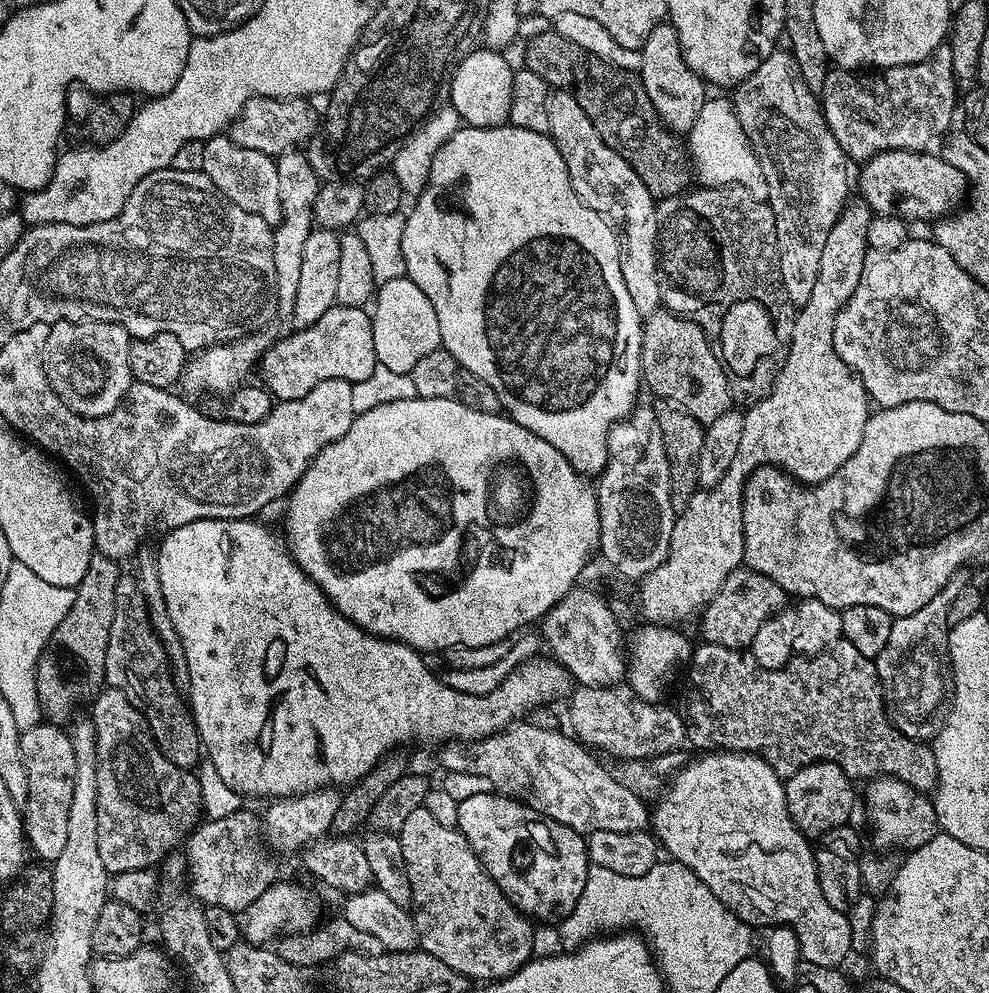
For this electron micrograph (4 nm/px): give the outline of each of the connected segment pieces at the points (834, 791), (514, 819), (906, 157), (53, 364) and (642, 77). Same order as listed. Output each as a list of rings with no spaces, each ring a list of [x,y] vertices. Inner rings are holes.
[[[818,762],[798,770],[798,774],[784,780],[786,806],[790,810],[790,818],[798,826],[798,830],[809,838],[819,838],[826,830],[834,830],[834,826],[842,826],[853,818],[852,807],[856,804],[854,782],[834,762]]]
[[[495,790],[459,801],[456,827],[502,894],[525,916],[536,922],[559,922],[578,906],[590,867],[588,846],[581,833]]]
[[[886,150],[863,161],[859,195],[873,213],[895,214],[905,222],[935,222],[955,213],[957,208],[965,203],[970,189],[962,170],[950,166],[950,162],[946,162],[943,155],[931,156],[930,153],[928,150]]]
[[[59,320],[49,327],[44,351],[44,369],[48,372],[50,386],[74,414],[86,418],[110,414],[124,401],[128,387],[134,383],[128,361],[129,343],[128,331],[121,324],[101,320]]]
[[[662,22],[654,26],[654,30],[650,30],[650,38],[646,38],[646,42],[638,50],[638,60],[639,56],[638,79],[643,84],[664,127],[677,134],[691,132],[698,118],[698,110],[702,110],[706,103],[704,96],[706,81],[698,74],[694,74],[690,66],[686,66],[686,58],[682,58],[682,46],[678,42],[674,25],[671,22]]]

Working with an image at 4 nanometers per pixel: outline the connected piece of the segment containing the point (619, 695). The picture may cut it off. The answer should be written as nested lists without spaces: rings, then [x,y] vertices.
[[[580,686],[571,693],[568,702],[575,739],[597,753],[609,752],[609,757],[617,760],[645,760],[675,752],[685,743],[683,715],[672,708],[662,708],[659,703],[644,701],[628,686]]]

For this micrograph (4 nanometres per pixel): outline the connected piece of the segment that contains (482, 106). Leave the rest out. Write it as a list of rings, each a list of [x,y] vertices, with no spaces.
[[[477,46],[457,64],[448,95],[450,106],[458,110],[461,121],[470,128],[498,128],[509,123],[512,97],[513,65],[508,65],[505,53],[487,46]]]

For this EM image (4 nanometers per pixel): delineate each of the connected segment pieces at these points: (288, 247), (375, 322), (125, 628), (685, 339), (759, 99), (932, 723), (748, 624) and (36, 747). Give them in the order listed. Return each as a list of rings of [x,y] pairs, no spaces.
[[[303,151],[283,152],[281,156],[275,157],[275,161],[278,170],[278,194],[282,206],[280,222],[275,225],[272,233],[276,298],[279,311],[290,314],[294,310],[294,298],[298,294],[298,277],[302,274],[302,246],[306,246],[306,238],[314,227],[312,204],[318,198],[322,181],[310,166]]]
[[[407,276],[394,278],[379,285],[374,296],[376,309],[371,309],[372,329],[374,330],[374,354],[376,363],[394,374],[411,374],[414,366],[430,350],[441,347],[438,330],[438,314],[430,306],[430,298],[418,290],[414,281]]]
[[[128,574],[121,575],[116,587],[114,622],[110,626],[108,645],[104,651],[104,678],[107,687],[122,690],[129,702],[144,715],[158,750],[162,750],[174,766],[195,769],[200,756],[202,760],[200,735],[181,689],[180,692],[176,689],[178,684],[170,667],[168,652],[152,629],[144,596],[137,588],[135,579]]]
[[[657,310],[646,317],[640,370],[643,383],[647,391],[649,388],[653,392],[653,397],[670,400],[684,408],[699,424],[707,426],[733,407],[727,372],[714,345],[708,341],[708,335],[686,316]]]
[[[791,51],[771,52],[754,74],[735,85],[732,94],[738,122],[756,152],[762,174],[766,174],[784,292],[789,304],[802,306],[810,302],[814,282],[818,282],[826,238],[830,238],[830,230],[850,200],[850,161],[828,128],[824,109],[806,86]]]
[[[964,570],[955,572],[950,578],[950,582],[946,582],[946,586],[942,590],[938,590],[938,594],[934,594],[934,598],[930,598],[930,602],[926,602],[926,606],[922,606],[922,610],[914,610],[914,614],[909,616],[895,617],[890,626],[890,642],[886,642],[886,650],[882,650],[882,654],[874,657],[878,678],[880,679],[880,684],[884,687],[884,698],[891,712],[890,719],[903,736],[909,736],[915,740],[923,740],[925,742],[931,741],[942,730],[942,726],[948,717],[948,712],[952,708],[952,663],[948,653],[948,634],[950,631],[948,615],[950,614],[950,606],[954,603],[954,598],[958,598],[958,590],[962,590],[970,583],[970,576],[967,576],[966,572]]]
[[[741,566],[722,582],[722,590],[714,594],[714,598],[702,609],[704,616],[703,643],[717,644],[727,648],[747,649],[754,642],[754,634],[771,616],[785,607],[786,594],[766,574],[758,574],[754,569]]]
[[[41,722],[32,728],[25,728],[20,733],[20,749],[24,765],[28,771],[28,797],[22,805],[24,817],[24,835],[27,845],[37,852],[39,859],[51,862],[62,854],[66,847],[66,821],[70,815],[70,794],[74,794],[72,779],[74,778],[74,748],[70,746],[67,731],[61,725],[51,722]]]

